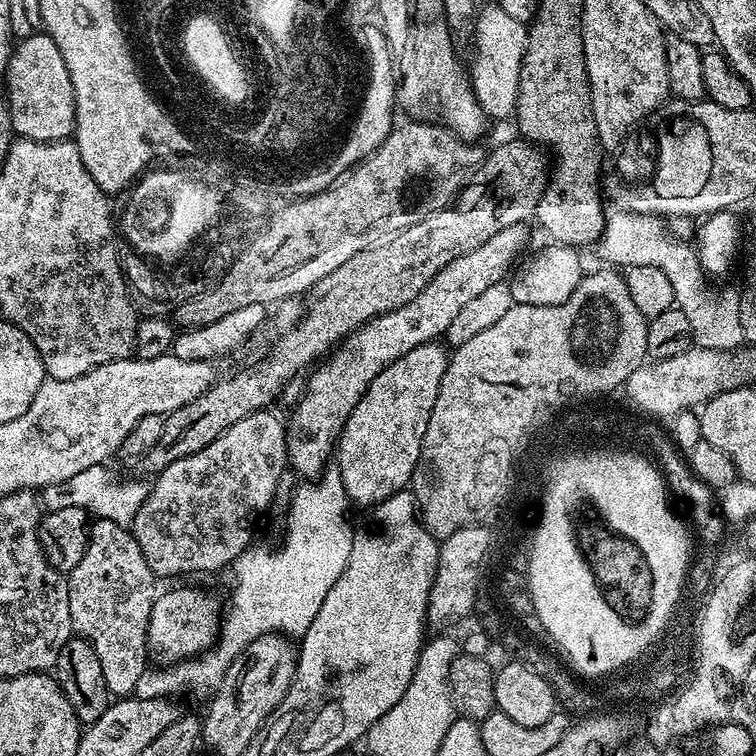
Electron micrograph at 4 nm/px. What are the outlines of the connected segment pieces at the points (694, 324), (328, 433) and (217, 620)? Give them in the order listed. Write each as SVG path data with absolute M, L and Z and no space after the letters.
M611 211L605 219L603 234L595 245L601 263L627 270L634 266L653 266L662 270L673 287L675 307L684 312L691 328L692 344L702 349L735 351L745 341L742 334L741 312L737 297L714 296L707 282L708 276L701 266L695 247L685 239L667 230L657 217Z
M524 224L506 226L506 230L494 234L490 242L482 242L478 250L470 250L470 254L454 258L454 262L438 270L414 302L406 302L406 306L398 310L367 320L361 328L340 341L324 362L328 364L321 363L311 373L313 376L309 378L292 417L287 417L286 446L291 471L304 476L300 478L308 482L324 475L329 467L328 455L331 452L333 455L340 431L344 429L354 406L358 406L362 394L366 394L368 384L382 374L387 364L398 362L402 354L410 354L414 346L422 346L431 340L439 341L466 302L471 302L488 287L501 283L513 271L514 265L521 259L520 251L528 244L526 229Z
M172 588L157 595L148 619L148 650L153 657L161 660L161 665L171 666L182 660L190 660L208 651L216 643L222 623L222 607L208 592L200 588Z

